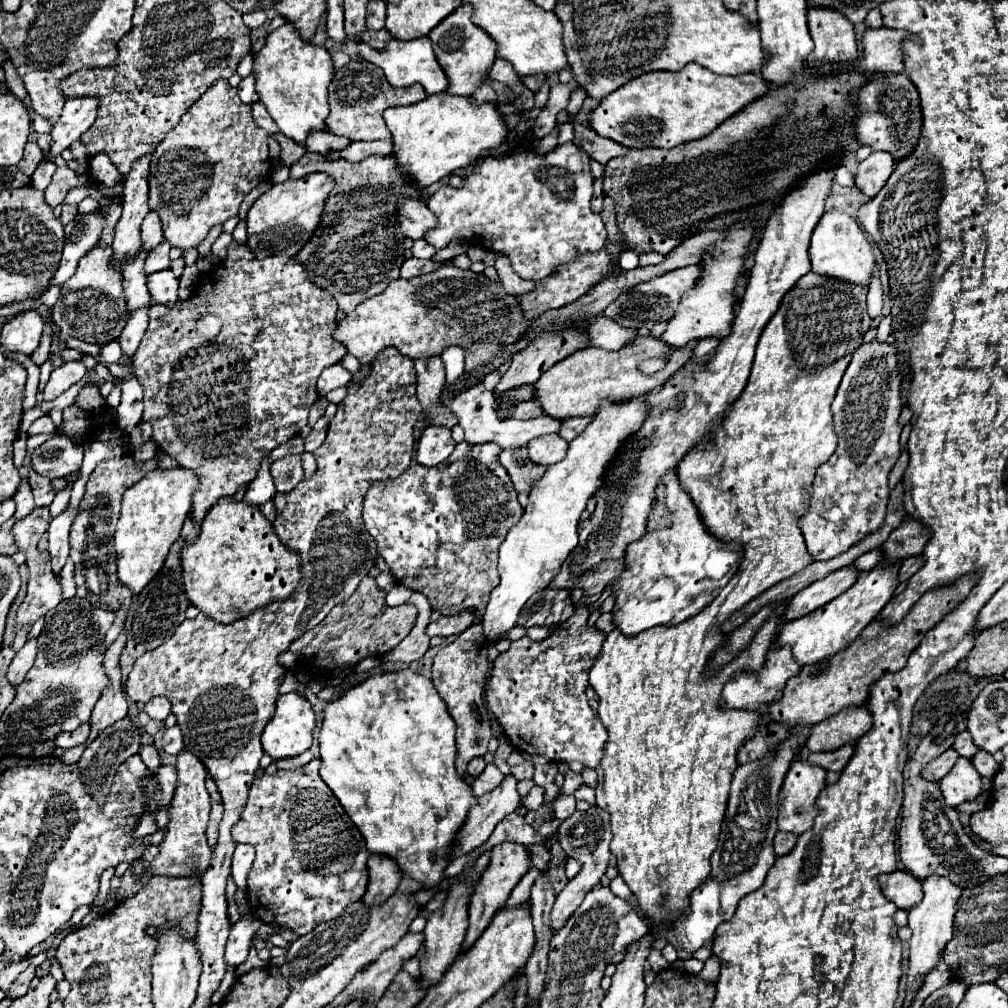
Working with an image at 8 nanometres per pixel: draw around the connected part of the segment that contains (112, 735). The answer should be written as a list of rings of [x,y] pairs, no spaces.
[[[122,718],[118,722],[114,722],[110,728],[106,728],[80,756],[78,760],[78,770],[80,770],[80,780],[84,782],[86,792],[94,798],[94,802],[98,806],[102,806],[106,802],[106,794],[110,792],[112,786],[112,778],[118,772],[118,766],[138,754],[140,750],[140,728],[130,720],[130,718]]]

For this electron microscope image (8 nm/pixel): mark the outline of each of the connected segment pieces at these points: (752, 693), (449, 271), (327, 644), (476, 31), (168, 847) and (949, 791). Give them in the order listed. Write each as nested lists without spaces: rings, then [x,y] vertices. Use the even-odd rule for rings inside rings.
[[[772,648],[768,652],[768,658],[766,658],[766,664],[762,668],[762,672],[758,674],[740,674],[734,678],[734,682],[728,682],[722,690],[722,706],[734,706],[734,708],[746,708],[746,710],[752,710],[752,708],[758,708],[760,712],[766,710],[766,706],[780,698],[782,696],[782,688],[786,686],[788,678],[796,676],[800,672],[800,666],[794,662],[792,658],[792,652],[790,648]]]
[[[448,264],[448,266],[442,266],[442,268],[438,268],[436,272],[430,272],[430,274],[424,274],[424,276],[416,276],[416,278],[410,278],[410,280],[404,280],[404,278],[398,278],[398,280],[394,280],[394,282],[390,282],[390,286],[382,292],[382,294],[378,294],[378,296],[374,296],[374,298],[370,298],[370,300],[366,300],[366,302],[362,302],[362,304],[358,304],[356,306],[356,310],[352,312],[352,314],[348,314],[342,322],[338,322],[338,328],[336,328],[336,338],[346,346],[346,350],[352,354],[352,356],[356,356],[358,360],[360,360],[360,364],[370,364],[374,358],[376,358],[376,354],[380,352],[380,350],[384,350],[384,348],[388,348],[388,346],[396,346],[402,354],[408,354],[408,358],[412,358],[412,360],[418,360],[418,358],[430,358],[430,356],[440,356],[446,348],[450,348],[450,346],[462,346],[464,348],[464,352],[466,352],[466,358],[464,358],[464,374],[466,376],[470,376],[470,388],[472,386],[476,386],[478,382],[474,380],[474,376],[472,374],[480,374],[480,370],[484,372],[484,374],[488,374],[488,372],[496,372],[496,374],[504,374],[506,370],[508,370],[508,366],[510,366],[510,362],[512,362],[512,358],[510,358],[510,354],[506,354],[508,352],[508,348],[510,346],[514,346],[522,336],[526,336],[528,334],[528,330],[530,330],[530,326],[532,326],[532,320],[528,320],[526,316],[524,316],[524,312],[522,312],[522,306],[520,306],[520,302],[518,302],[518,296],[512,296],[512,294],[506,294],[506,290],[504,290],[504,286],[502,286],[502,282],[500,280],[490,280],[484,272],[482,274],[476,274],[476,272],[472,272],[472,270],[462,270],[462,268],[456,268],[456,266],[452,266],[452,264]],[[468,296],[468,304],[464,304],[464,306],[458,306],[458,302],[460,302],[460,298],[466,298]],[[496,354],[506,354],[506,358],[504,358],[504,362],[502,362],[502,366],[498,366],[498,368],[494,368],[494,370],[488,370],[488,362],[490,362],[490,358],[492,356],[496,356]]]
[[[370,574],[362,578],[362,584],[350,596],[350,600],[334,606],[334,610],[314,628],[302,634],[290,644],[292,654],[300,654],[298,670],[310,676],[310,680],[328,682],[338,668],[352,668],[364,658],[382,658],[396,644],[400,644],[412,630],[416,620],[416,608],[412,604],[388,606],[386,592],[378,588],[376,578]]]
[[[460,4],[428,34],[434,44],[434,54],[448,76],[448,92],[456,96],[470,96],[482,84],[482,78],[488,74],[488,68],[494,62],[498,50],[498,44],[480,26],[472,22],[472,12],[472,4]]]
[[[188,750],[178,754],[178,786],[170,802],[170,822],[168,834],[160,844],[160,854],[152,860],[150,868],[156,876],[196,876],[202,878],[208,868],[210,846],[206,842],[206,824],[210,814],[210,796],[204,786],[206,768],[204,764]]]
[[[960,758],[954,764],[954,768],[940,780],[940,788],[946,804],[950,804],[952,808],[960,806],[962,802],[972,802],[982,792],[986,792],[982,776],[968,758]]]

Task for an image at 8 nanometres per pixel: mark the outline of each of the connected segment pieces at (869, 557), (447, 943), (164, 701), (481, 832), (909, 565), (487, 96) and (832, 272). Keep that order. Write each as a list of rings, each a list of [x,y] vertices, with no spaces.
[[[876,548],[876,550],[870,550],[870,552],[862,554],[862,556],[858,556],[852,566],[858,572],[870,572],[878,564],[878,560],[882,560],[882,552],[878,552],[878,548]]]
[[[474,880],[468,882],[460,882],[456,886],[450,888],[450,896],[446,900],[446,904],[430,914],[426,928],[424,928],[424,954],[420,956],[420,978],[418,984],[422,990],[432,988],[434,984],[438,984],[438,980],[444,976],[444,972],[450,968],[450,964],[454,964],[454,960],[460,954],[460,946],[466,934],[466,924],[468,924],[468,900],[470,900],[470,884],[474,884]]]
[[[156,696],[150,702],[146,702],[144,712],[152,718],[152,720],[166,720],[166,716],[170,714],[170,700],[166,696]]]
[[[512,774],[504,776],[498,788],[488,792],[486,796],[478,798],[478,804],[470,810],[466,824],[462,826],[462,836],[458,836],[458,856],[474,850],[476,846],[484,844],[490,834],[494,832],[496,824],[516,812],[520,804],[520,796],[516,792],[516,778]]]
[[[910,556],[910,558],[904,558],[900,562],[900,582],[906,582],[910,580],[912,574],[916,574],[920,568],[922,568],[922,558],[920,556]]]
[[[480,86],[472,96],[474,96],[474,100],[476,100],[476,102],[494,102],[494,104],[498,102],[498,100],[496,100],[494,90],[492,90],[492,88],[488,88],[488,86]]]
[[[844,212],[824,214],[820,218],[818,226],[814,228],[808,254],[810,254],[810,262],[812,262],[812,272],[834,278],[834,280],[842,280],[848,284],[864,286],[864,288],[870,286],[876,262],[874,262],[872,248],[866,240],[864,232],[860,230],[860,226],[856,224],[856,220],[852,216],[848,216]]]

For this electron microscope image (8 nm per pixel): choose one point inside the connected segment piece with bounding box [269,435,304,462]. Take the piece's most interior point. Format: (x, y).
(295, 445)

